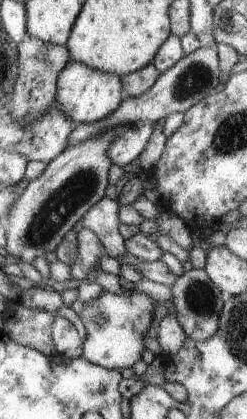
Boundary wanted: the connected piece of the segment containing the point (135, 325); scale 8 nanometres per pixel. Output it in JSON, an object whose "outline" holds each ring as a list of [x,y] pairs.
{"outline":[[[127,290],[123,295],[114,295],[105,291],[90,303],[83,303],[80,317],[88,332],[83,342],[82,357],[91,364],[122,372],[131,368],[142,359],[145,349],[143,335],[152,323],[153,312],[157,303],[143,293]]]}

